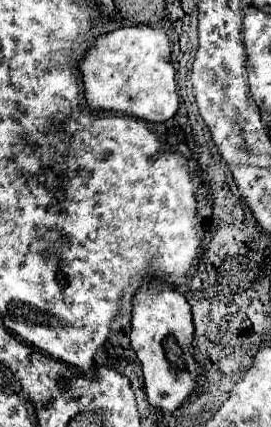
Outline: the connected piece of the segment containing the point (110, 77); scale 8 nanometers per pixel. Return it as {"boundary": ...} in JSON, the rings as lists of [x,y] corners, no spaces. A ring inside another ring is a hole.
{"boundary":[[[124,26],[102,34],[78,62],[84,76],[84,96],[90,110],[120,112],[148,122],[170,120],[180,104],[170,60],[170,40],[152,26]]]}

